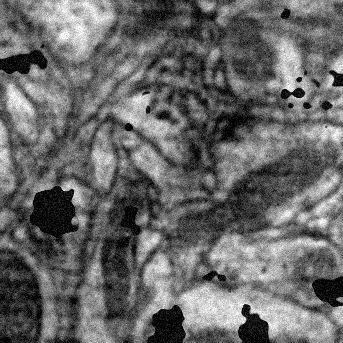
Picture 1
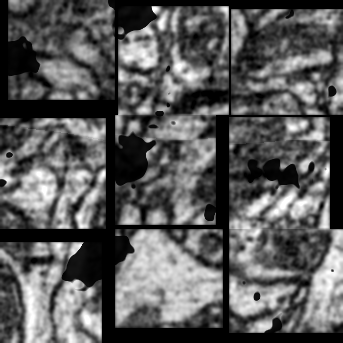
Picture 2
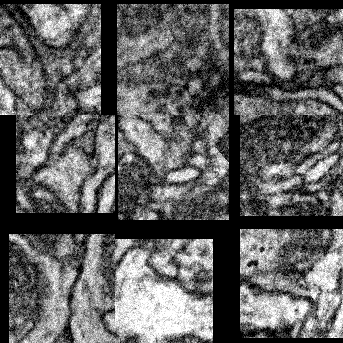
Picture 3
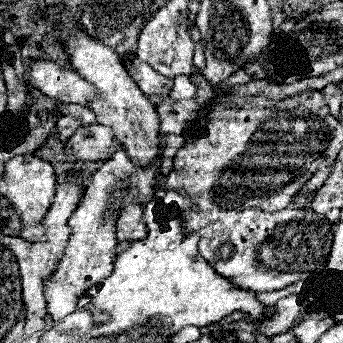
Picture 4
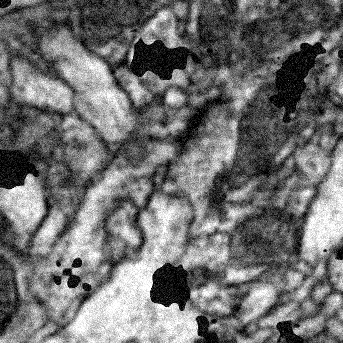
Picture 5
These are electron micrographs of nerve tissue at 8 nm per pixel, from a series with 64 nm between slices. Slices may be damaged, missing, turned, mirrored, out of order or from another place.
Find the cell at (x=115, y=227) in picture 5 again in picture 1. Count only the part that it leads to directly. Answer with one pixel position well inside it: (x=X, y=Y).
(x=148, y=241)

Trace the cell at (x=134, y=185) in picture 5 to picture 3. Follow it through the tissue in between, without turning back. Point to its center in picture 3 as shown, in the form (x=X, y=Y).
(x=108, y=272)

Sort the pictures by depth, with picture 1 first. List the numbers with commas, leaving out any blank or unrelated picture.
1, 3, 2, 4, 5

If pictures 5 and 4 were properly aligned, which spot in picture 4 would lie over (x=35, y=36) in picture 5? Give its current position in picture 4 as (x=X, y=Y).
(x=46, y=24)

